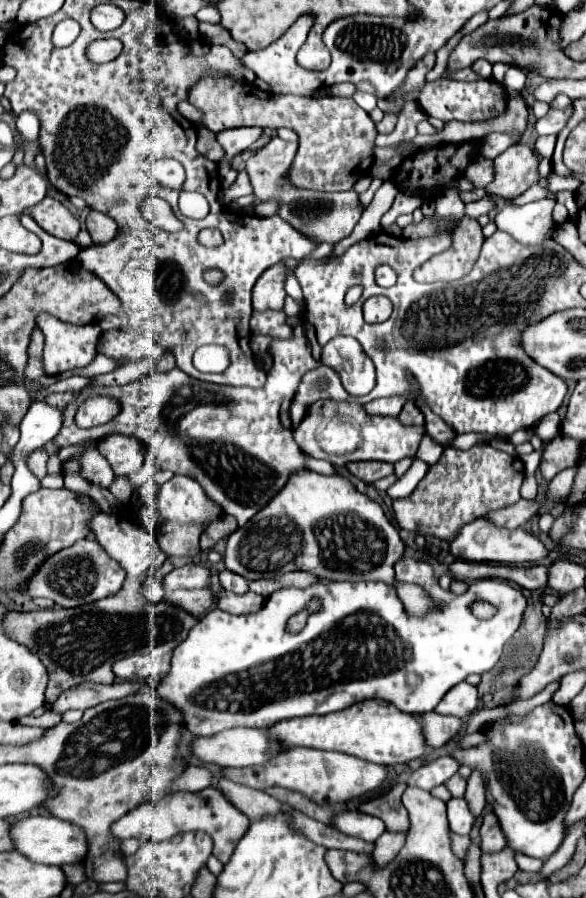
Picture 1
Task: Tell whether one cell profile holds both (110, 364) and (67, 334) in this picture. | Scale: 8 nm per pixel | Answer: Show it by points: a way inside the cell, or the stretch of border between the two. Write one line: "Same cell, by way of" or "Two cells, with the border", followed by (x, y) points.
Two cells, with the border (76, 371), (77, 369), (88, 366), (96, 357), (96, 346), (98, 345), (98, 341), (100, 340), (100, 336), (102, 335), (102, 333)

